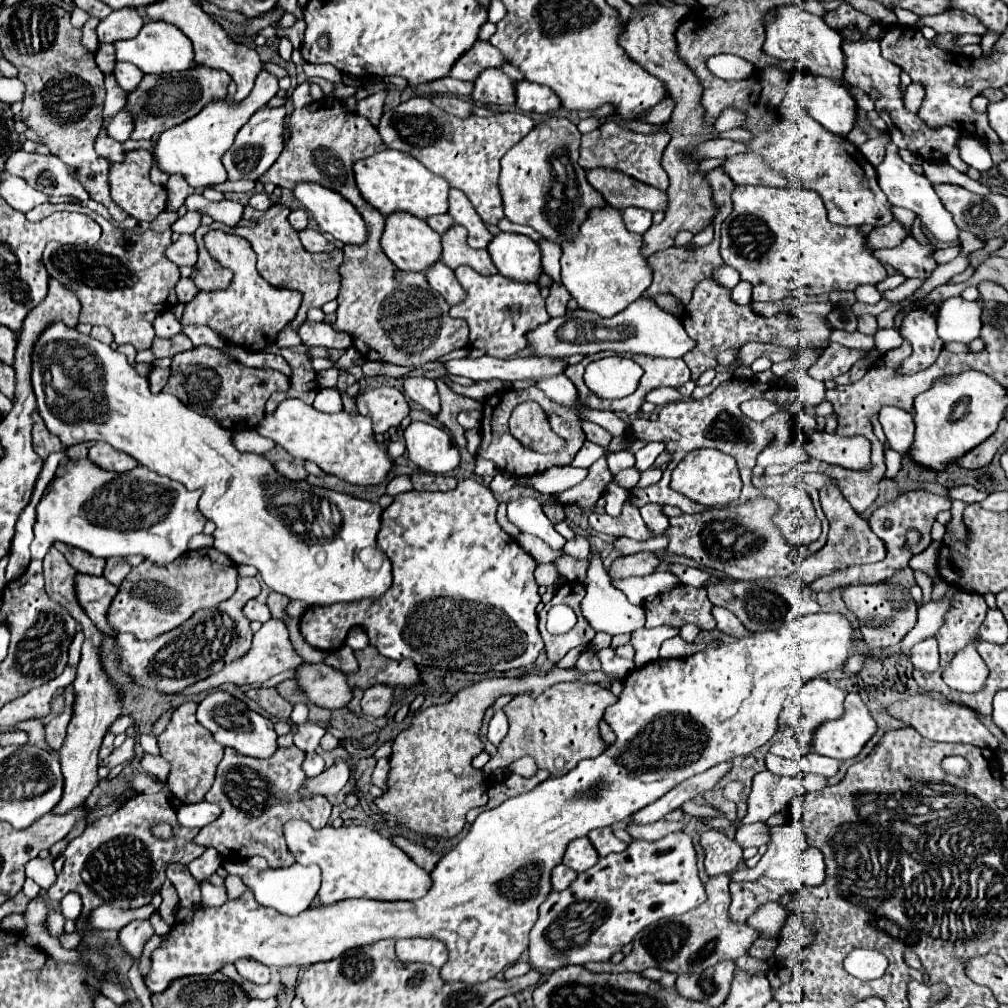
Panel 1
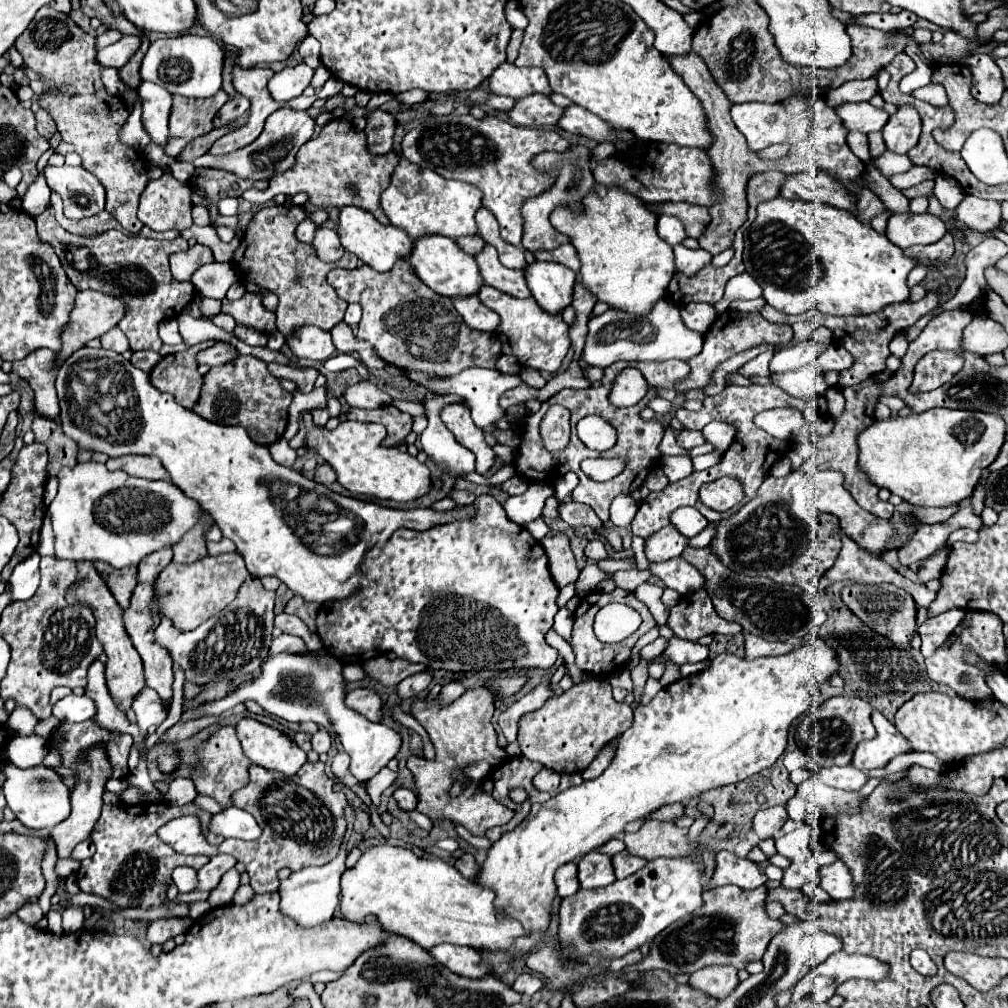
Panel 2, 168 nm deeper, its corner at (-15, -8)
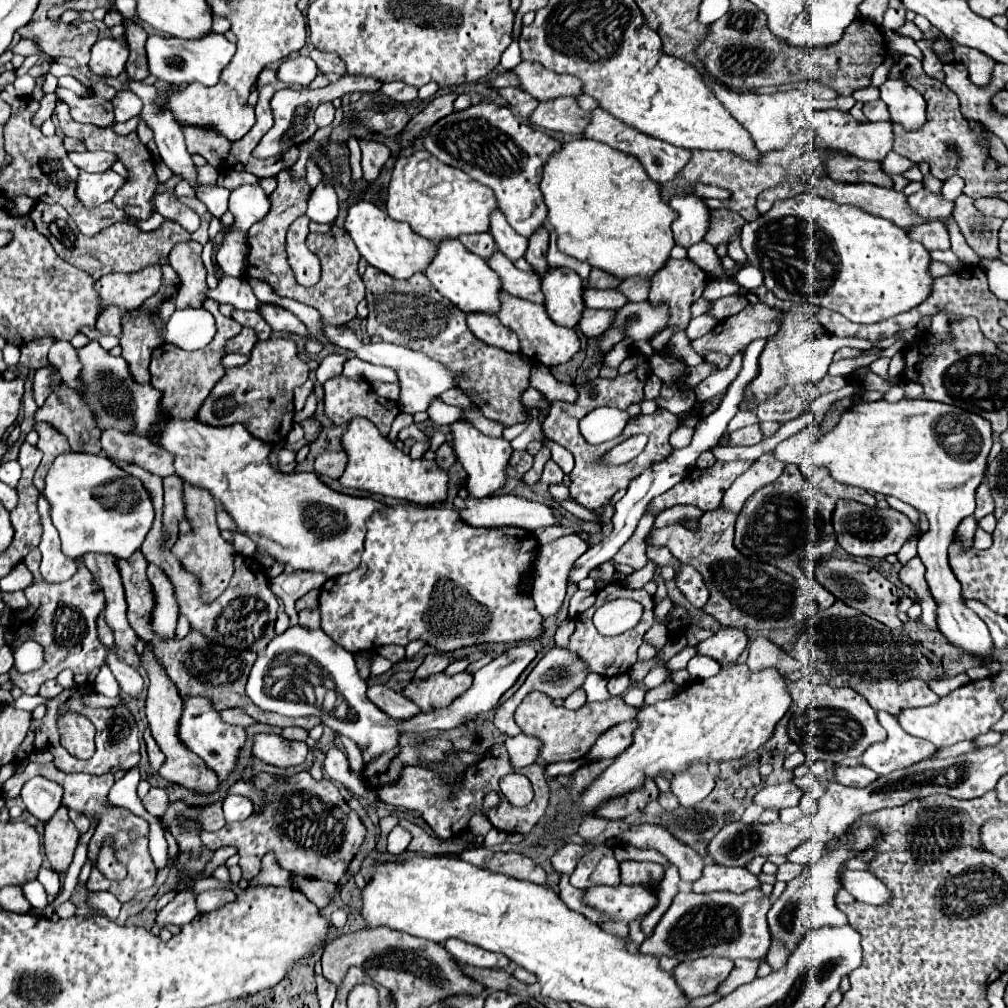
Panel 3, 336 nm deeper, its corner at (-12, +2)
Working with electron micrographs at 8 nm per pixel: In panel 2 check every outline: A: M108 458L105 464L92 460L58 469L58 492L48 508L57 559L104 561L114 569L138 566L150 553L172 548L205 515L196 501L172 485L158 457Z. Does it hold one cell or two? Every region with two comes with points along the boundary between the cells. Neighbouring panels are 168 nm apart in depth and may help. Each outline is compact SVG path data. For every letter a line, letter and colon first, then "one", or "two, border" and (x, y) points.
A: two, border (105, 464), (110, 470), (123, 470), (132, 476), (150, 480), (169, 480)

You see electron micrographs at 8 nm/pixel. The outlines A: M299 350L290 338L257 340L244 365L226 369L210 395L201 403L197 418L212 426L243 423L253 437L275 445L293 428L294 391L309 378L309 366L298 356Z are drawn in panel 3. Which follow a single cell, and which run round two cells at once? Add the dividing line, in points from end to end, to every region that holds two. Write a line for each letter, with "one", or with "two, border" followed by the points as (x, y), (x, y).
A: one

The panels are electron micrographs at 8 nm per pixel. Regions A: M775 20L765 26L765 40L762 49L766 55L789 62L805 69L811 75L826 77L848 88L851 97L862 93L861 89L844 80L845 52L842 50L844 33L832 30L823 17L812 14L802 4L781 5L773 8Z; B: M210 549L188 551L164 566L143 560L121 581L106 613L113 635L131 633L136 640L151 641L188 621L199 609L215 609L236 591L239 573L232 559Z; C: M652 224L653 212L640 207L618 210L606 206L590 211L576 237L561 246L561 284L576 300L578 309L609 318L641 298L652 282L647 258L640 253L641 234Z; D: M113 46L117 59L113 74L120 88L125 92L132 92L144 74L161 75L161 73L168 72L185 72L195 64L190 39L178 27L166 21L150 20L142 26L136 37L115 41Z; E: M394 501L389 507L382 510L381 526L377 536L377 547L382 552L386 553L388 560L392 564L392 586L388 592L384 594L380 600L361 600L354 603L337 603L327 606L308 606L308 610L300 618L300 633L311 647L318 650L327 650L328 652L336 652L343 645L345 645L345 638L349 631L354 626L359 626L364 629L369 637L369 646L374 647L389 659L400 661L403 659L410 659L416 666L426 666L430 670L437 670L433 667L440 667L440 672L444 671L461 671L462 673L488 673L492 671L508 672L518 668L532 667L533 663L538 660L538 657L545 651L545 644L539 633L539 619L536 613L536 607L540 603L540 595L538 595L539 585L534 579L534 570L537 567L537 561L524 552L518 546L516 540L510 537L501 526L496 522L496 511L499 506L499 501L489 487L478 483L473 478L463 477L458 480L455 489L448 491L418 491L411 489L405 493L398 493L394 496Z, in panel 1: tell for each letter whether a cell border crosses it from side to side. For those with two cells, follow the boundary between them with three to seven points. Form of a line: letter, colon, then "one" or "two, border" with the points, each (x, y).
A: one
B: one
C: two, border (620, 210), (619, 214), (624, 225), (632, 232), (640, 234)
D: two, border (117, 61), (122, 60), (132, 63), (145, 73)
E: one

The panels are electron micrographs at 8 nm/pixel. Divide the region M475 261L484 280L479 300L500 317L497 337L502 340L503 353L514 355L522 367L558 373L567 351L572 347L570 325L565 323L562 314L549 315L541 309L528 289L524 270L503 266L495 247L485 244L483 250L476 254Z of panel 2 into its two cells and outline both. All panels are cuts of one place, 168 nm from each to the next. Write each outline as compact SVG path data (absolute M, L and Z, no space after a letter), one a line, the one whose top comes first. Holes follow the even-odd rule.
M485 244L483 250L476 254L475 261L483 276L484 285L494 287L517 299L532 297L524 277L524 270L503 266L498 259L498 251L495 247Z
M488 285L480 289L478 296L483 305L500 317L497 337L502 340L504 354L514 355L522 367L554 374L559 372L567 351L572 347L570 325L565 323L562 314L549 315L533 297L517 299Z

